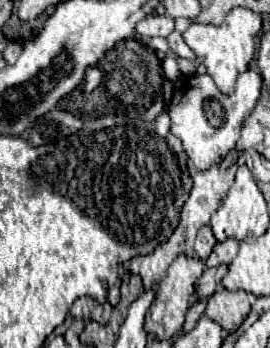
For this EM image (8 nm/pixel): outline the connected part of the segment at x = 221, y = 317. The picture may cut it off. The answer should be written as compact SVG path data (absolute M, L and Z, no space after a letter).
M218 288L208 298L208 306L206 306L206 316L218 322L226 332L236 332L238 326L248 316L248 312L250 312L250 302L244 290L232 292L226 288Z

